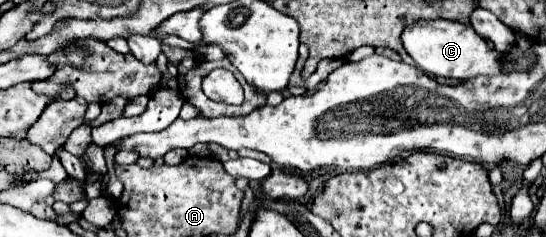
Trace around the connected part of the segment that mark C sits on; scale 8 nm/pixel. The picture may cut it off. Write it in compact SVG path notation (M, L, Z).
M435 19L435 21L417 21L403 31L403 45L411 59L427 73L441 75L451 79L469 79L477 75L495 75L501 71L503 55L487 45L483 37L475 33L471 25L463 25L457 21Z

